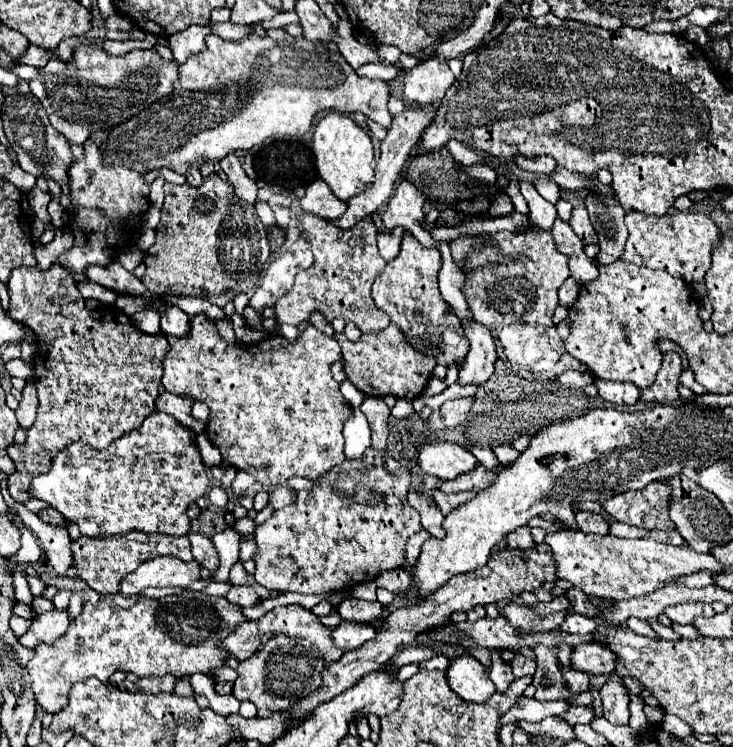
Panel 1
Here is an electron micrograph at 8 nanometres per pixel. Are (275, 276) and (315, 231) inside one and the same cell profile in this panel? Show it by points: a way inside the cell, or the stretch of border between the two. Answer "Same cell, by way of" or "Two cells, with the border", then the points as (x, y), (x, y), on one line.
Two cells, with the border (274, 308), (279, 298), (291, 291), (295, 276), (298, 276), (299, 272), (310, 268), (314, 262), (311, 245), (305, 236)

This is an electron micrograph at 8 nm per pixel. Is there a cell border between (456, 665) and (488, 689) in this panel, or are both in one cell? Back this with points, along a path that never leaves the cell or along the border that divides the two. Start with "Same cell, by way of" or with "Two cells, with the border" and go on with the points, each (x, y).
Same cell, by way of (471, 675)

